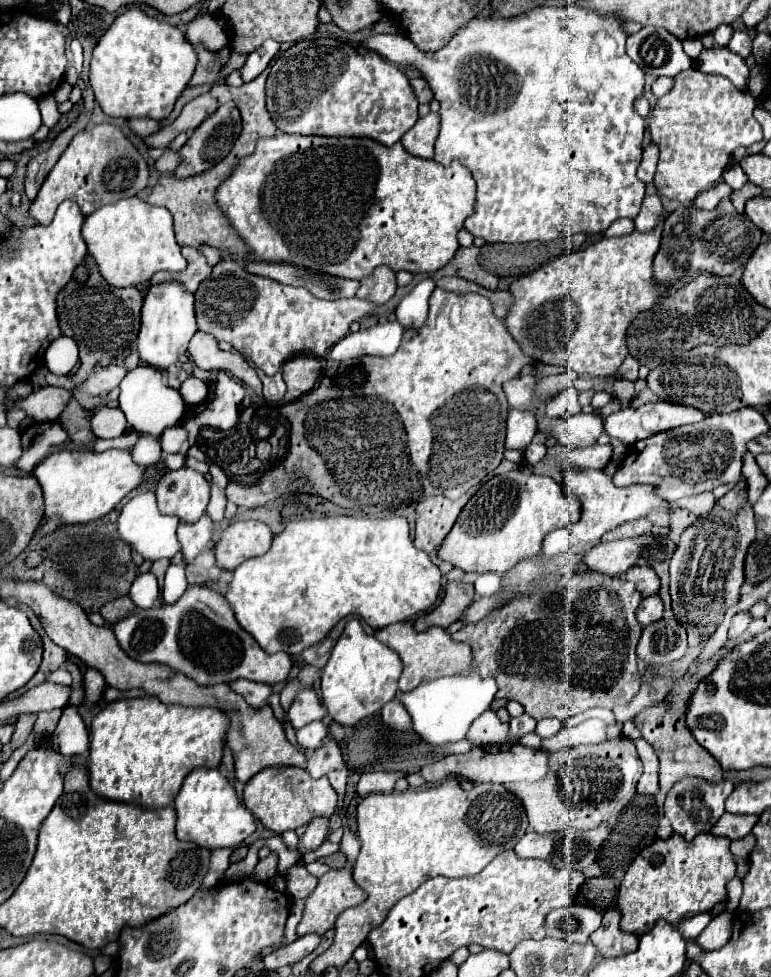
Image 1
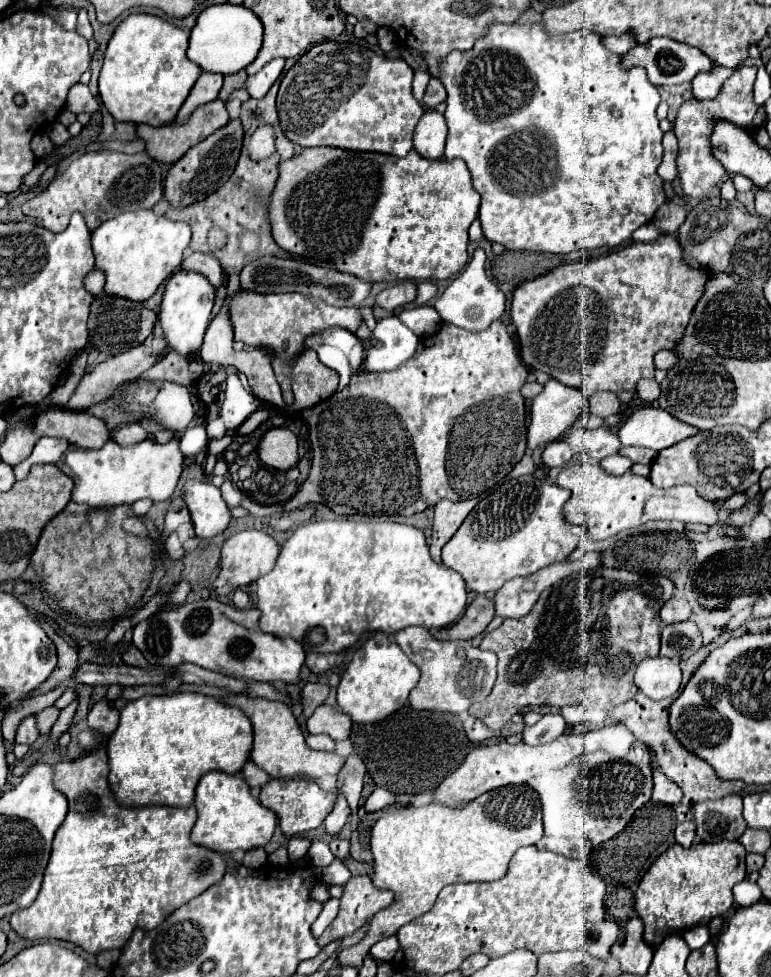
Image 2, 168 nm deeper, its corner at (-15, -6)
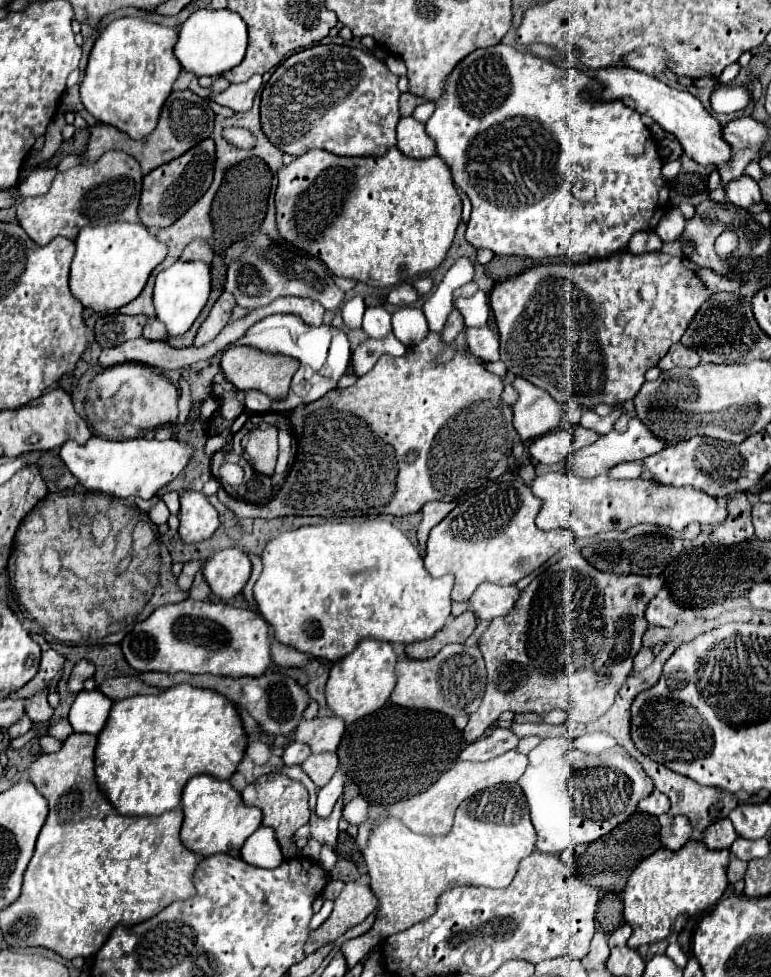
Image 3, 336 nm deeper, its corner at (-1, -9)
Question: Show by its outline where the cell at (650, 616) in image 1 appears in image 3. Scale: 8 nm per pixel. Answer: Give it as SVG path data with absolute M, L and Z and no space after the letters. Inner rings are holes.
M656 596L650 600L646 608L646 620L652 626L662 626L662 628L672 628L678 620L678 614L682 608L674 604L668 596Z

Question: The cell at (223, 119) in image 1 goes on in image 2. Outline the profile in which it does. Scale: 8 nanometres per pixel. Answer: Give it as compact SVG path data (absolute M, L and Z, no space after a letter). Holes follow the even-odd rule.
M232 119L226 127L206 137L200 145L192 147L176 165L170 167L166 175L164 197L170 203L170 207L182 209L218 191L228 181L228 177L234 173L236 161L240 157L240 149L242 149L242 123L238 119Z

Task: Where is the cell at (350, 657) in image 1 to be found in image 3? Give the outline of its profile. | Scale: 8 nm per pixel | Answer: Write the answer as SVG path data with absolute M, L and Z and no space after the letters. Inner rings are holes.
M370 638L362 640L354 648L352 654L344 656L340 662L336 662L332 666L330 678L326 682L328 708L336 716L344 718L346 724L352 724L354 720L380 710L396 686L394 666L396 666L396 654L394 654L390 642L370 640Z

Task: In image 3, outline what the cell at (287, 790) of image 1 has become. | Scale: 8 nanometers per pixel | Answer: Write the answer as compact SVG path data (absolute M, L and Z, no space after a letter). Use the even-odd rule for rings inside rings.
M272 772L272 774L266 774L262 778L258 778L256 782L248 784L244 790L242 790L242 798L244 798L244 804L246 806L256 806L262 810L264 814L264 820L262 820L262 826L270 826L274 828L276 832L276 838L282 846L282 854L284 858L292 858L292 856L298 856L298 850L294 848L292 844L292 836L294 832L308 824L310 820L310 808L308 808L308 792L306 788L300 784L300 782L294 782L290 778L286 778L284 774L280 772Z

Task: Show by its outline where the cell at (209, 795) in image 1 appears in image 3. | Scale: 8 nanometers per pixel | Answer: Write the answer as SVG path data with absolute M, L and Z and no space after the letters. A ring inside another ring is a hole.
M194 776L188 780L182 794L182 810L184 824L180 840L200 856L240 850L248 836L252 836L262 824L262 812L258 808L244 806L240 794L230 786L230 782L212 776Z

